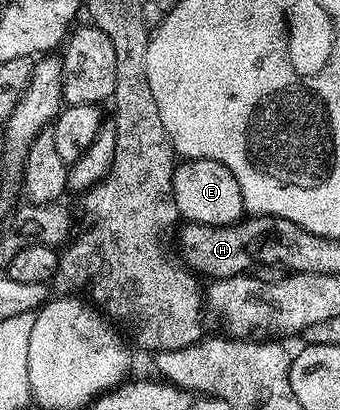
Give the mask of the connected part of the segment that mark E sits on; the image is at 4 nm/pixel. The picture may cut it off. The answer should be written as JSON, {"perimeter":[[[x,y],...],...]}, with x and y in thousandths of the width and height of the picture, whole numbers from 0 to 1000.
{"perimeter":[[[597,383],[535,388],[515,400],[500,444],[512,468],[512,507],[538,541],[574,549],[679,549],[688,539],[715,537],[706,449],[694,446],[694,429],[671,417],[671,407]]]}

